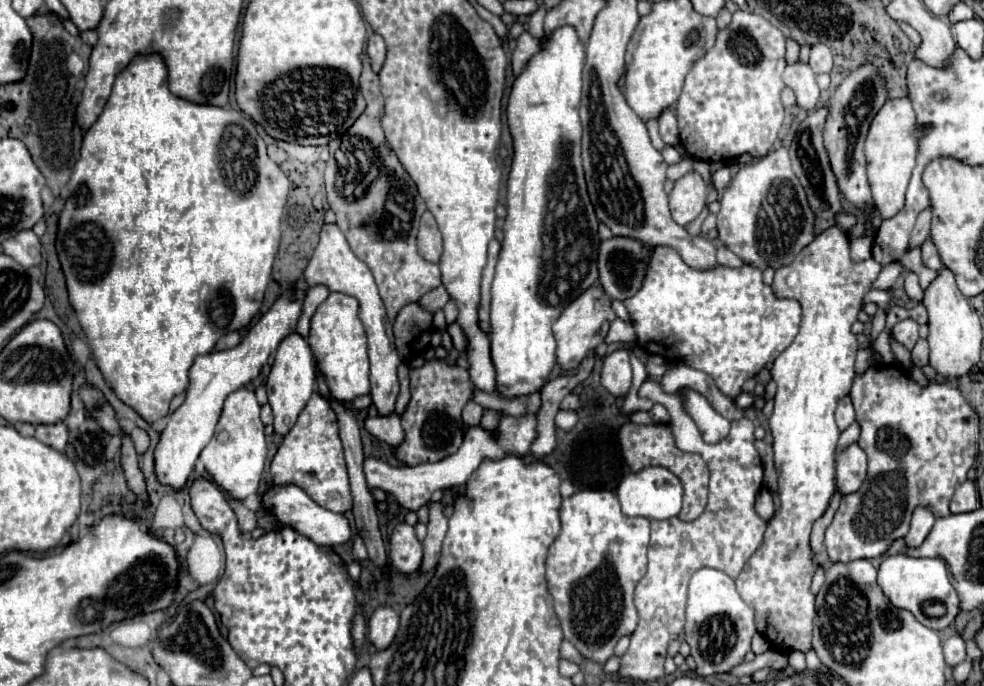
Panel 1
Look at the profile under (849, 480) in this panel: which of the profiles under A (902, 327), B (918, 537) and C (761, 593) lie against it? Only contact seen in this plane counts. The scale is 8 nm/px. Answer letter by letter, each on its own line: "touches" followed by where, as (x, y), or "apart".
A: apart
B: apart
C: touches (834, 472)

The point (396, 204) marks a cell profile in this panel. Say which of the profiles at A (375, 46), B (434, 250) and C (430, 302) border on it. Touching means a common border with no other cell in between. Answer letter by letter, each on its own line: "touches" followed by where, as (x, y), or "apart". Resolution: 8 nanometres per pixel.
A: touches (370, 61)
B: touches (416, 241)
C: touches (427, 292)

